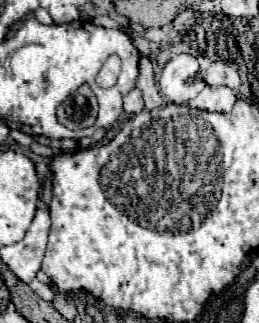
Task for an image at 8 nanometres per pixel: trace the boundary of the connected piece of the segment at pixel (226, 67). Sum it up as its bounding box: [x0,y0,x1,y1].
[204,60,241,89]

